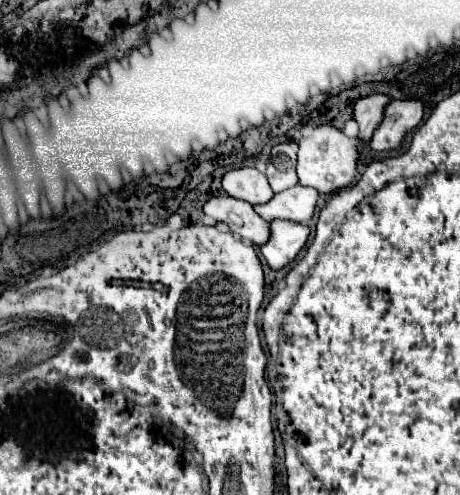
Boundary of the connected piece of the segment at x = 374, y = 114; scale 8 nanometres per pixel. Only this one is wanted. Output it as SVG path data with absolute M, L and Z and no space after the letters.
M375 93L369 97L363 97L355 103L355 121L359 123L359 137L371 139L377 125L383 121L383 109L391 103L389 95Z

